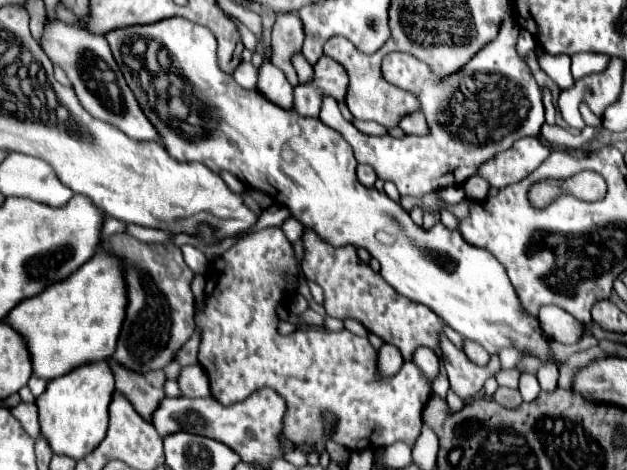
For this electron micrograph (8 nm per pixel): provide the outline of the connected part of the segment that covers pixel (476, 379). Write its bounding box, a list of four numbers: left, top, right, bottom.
[439,333,501,399]

